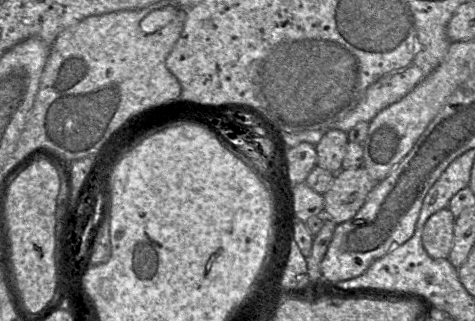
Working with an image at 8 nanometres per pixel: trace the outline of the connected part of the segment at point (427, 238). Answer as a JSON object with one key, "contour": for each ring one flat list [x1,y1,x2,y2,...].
{"contour":[[448,208,432,214,422,231,422,244,433,259,448,259,453,247,455,217]]}

